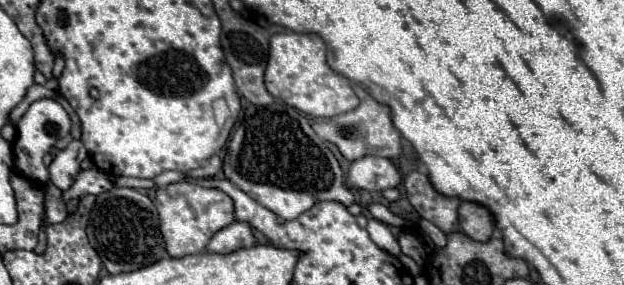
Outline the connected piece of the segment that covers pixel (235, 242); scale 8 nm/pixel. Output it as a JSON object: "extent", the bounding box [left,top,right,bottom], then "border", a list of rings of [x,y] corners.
{"extent":[208,221,256,253],"border":[[[234,221],[228,227],[220,229],[208,243],[208,251],[214,253],[230,253],[242,247],[254,247],[256,245],[256,237],[252,233],[252,227],[248,223],[242,221]]]}

